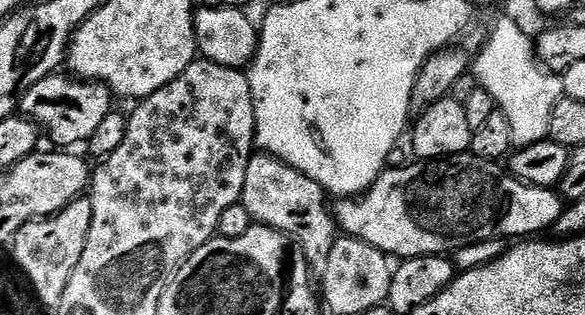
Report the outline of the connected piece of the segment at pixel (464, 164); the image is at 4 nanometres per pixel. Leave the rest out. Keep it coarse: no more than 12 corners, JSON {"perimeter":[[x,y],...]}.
{"perimeter":[[474,156],[384,169],[338,229],[392,259],[550,231],[565,209]]}

